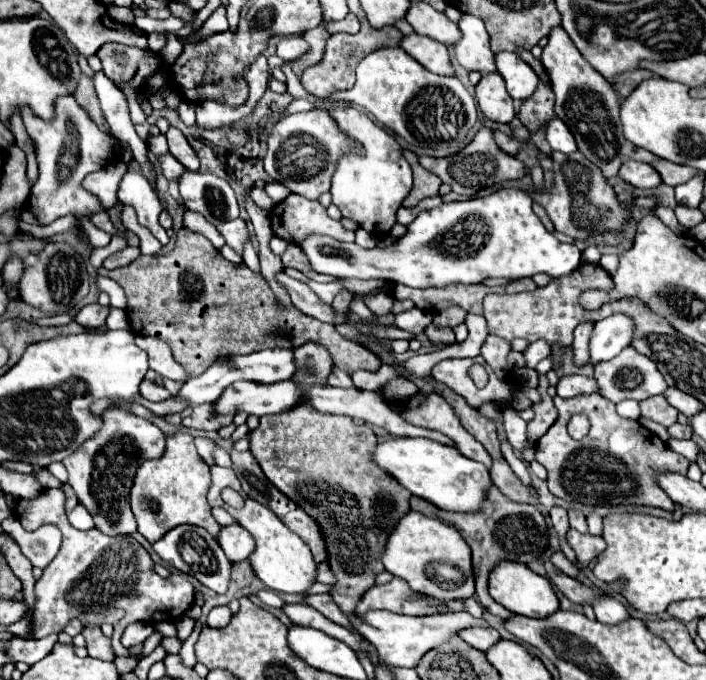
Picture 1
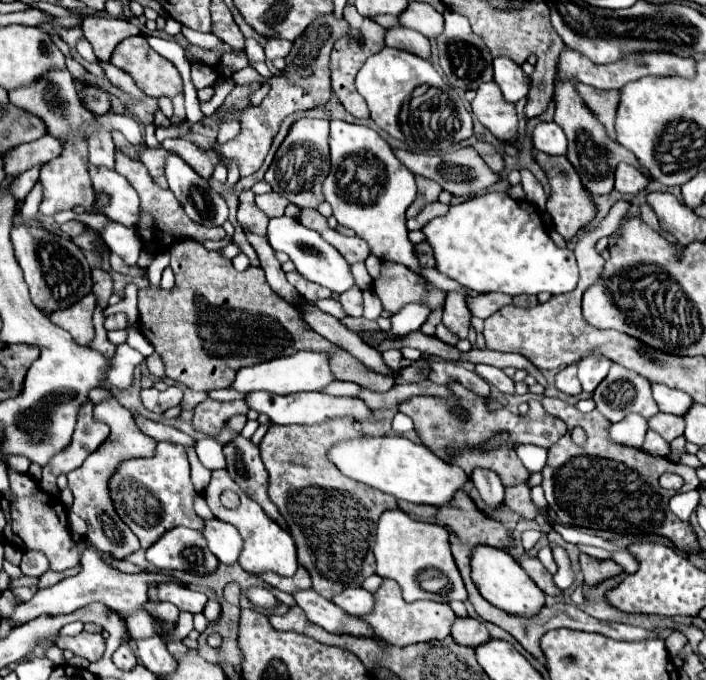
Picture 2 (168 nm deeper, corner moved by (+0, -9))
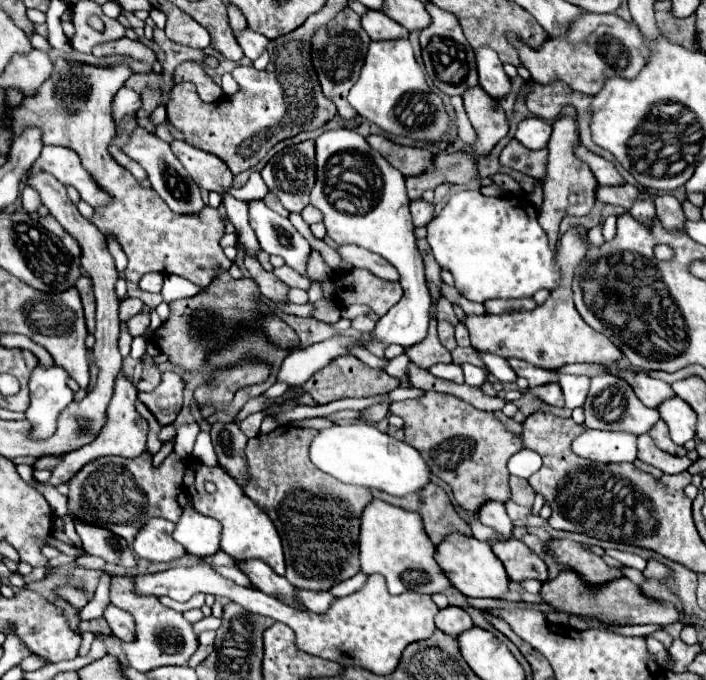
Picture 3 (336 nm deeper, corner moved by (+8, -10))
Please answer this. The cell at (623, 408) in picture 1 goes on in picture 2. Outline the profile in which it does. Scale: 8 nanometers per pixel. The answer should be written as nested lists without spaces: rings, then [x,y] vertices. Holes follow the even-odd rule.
[[[627,415],[627,419],[611,425],[609,441],[623,447],[641,449],[645,433],[647,433],[647,421],[641,415]]]

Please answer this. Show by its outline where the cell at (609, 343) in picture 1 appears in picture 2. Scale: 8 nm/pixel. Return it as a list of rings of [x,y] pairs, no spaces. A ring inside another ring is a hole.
[[[587,357],[583,359],[583,363],[579,363],[579,381],[581,381],[581,389],[583,393],[593,393],[597,389],[597,385],[607,377],[609,373],[609,365],[607,359],[595,359],[595,357]]]

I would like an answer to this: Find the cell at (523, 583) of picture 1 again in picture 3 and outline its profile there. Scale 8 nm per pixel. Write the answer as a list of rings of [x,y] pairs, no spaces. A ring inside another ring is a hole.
[[[449,534],[435,552],[435,558],[451,584],[465,596],[471,598],[503,598],[509,592],[509,576],[503,568],[503,562],[491,552],[487,542],[479,542],[475,538],[467,538],[463,534]]]

